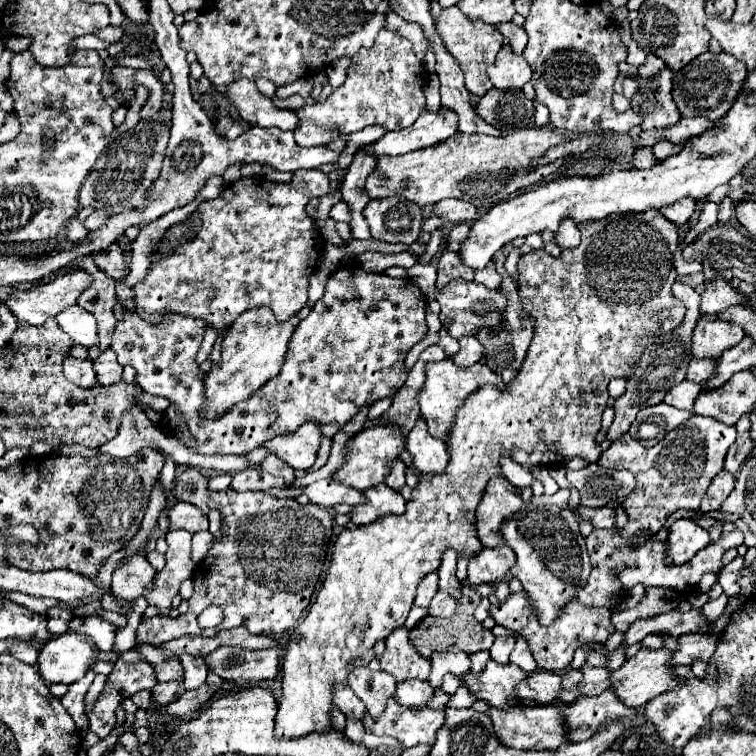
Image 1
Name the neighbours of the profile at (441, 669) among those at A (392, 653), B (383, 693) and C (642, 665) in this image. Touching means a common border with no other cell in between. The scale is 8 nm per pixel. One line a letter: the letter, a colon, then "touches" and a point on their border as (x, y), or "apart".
A: touches (430, 668)
B: apart
C: apart

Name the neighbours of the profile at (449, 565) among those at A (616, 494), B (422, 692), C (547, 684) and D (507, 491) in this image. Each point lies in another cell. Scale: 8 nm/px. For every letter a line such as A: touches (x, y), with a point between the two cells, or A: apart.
A: apart
B: apart
C: apart
D: apart

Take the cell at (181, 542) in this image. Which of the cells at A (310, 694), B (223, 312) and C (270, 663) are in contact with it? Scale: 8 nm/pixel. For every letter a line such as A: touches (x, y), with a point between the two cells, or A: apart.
A: apart
B: apart
C: apart

